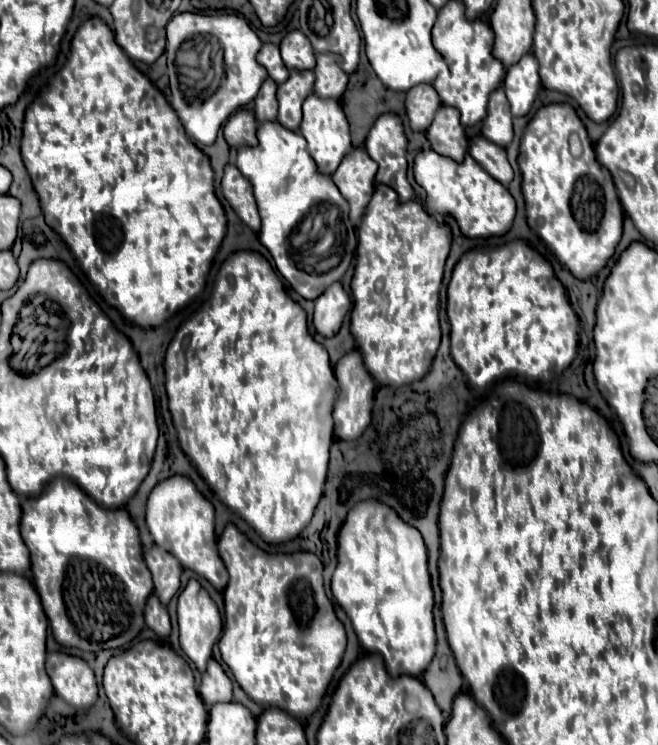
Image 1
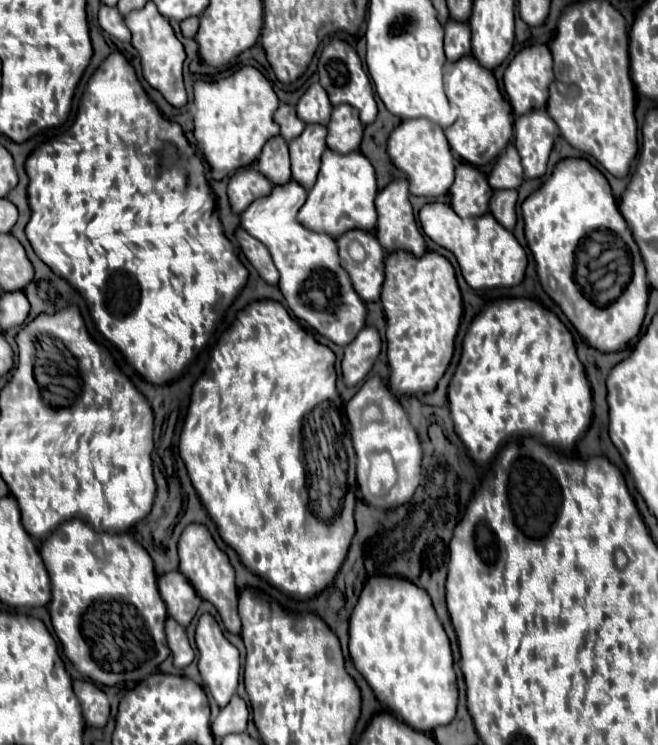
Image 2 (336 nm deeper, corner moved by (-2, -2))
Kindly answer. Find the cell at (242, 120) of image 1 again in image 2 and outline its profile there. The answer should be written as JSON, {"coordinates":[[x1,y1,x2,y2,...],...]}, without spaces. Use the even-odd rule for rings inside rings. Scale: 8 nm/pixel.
{"coordinates":[[254,168,238,170,236,174,232,174,228,182,228,198,236,214,246,210,246,206,252,200,266,196,268,192,270,192,270,180,264,178,264,174,260,174]]}

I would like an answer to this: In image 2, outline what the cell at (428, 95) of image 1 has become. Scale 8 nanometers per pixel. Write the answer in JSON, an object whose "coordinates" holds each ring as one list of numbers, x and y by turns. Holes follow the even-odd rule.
{"coordinates":[[428,118,404,120,388,138,388,154,410,182,410,192,430,200,446,194,454,182,454,156,440,126,432,126]]}

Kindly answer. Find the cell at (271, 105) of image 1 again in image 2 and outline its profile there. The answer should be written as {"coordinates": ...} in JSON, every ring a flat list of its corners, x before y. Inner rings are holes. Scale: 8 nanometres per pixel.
{"coordinates":[[278,134,276,138,270,138,264,144,264,150,258,158,258,170,276,184,288,182,292,178,290,174,290,158,288,158,288,144]]}

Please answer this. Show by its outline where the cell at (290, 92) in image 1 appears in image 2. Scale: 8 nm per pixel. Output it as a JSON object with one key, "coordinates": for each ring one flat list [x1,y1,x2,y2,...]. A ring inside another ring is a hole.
{"coordinates":[[306,124,302,134,292,138,288,148,294,180,298,180,306,190,310,190,316,182,320,156,326,150,326,126]]}

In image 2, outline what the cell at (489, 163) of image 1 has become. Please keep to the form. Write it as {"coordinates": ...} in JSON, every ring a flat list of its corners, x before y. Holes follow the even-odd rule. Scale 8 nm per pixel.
{"coordinates":[[494,190,490,198,490,212,508,230,516,224,516,190]]}

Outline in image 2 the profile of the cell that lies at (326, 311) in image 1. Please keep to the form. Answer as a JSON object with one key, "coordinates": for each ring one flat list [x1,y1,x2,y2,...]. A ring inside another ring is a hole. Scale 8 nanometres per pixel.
{"coordinates":[[364,326,356,338,344,346,342,356,342,378,346,386,362,384,372,364,376,362,382,348,380,334,374,326]]}

